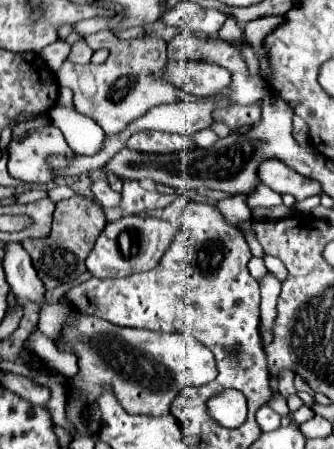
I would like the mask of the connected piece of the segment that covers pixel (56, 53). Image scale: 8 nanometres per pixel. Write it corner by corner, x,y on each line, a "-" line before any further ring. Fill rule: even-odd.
58,38
58,40
52,42
48,48
44,48
44,50
40,52
40,56
42,56
44,62
48,62
50,68
56,72
56,68
60,68
60,64
62,64
62,62
66,60
66,56
68,56
68,48
70,48
70,44
68,44
66,40

